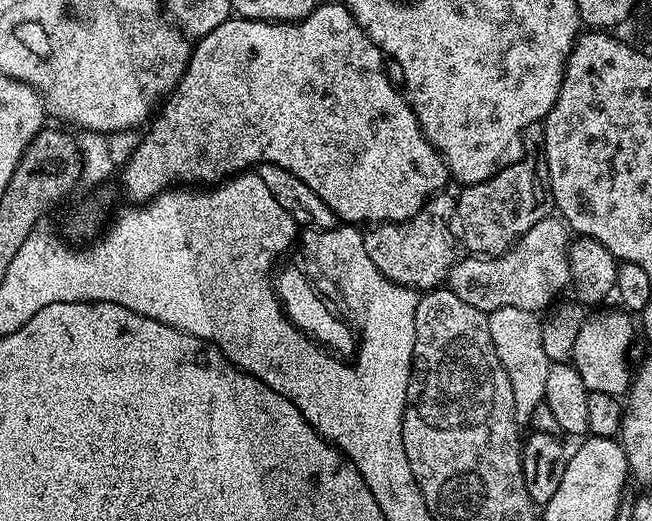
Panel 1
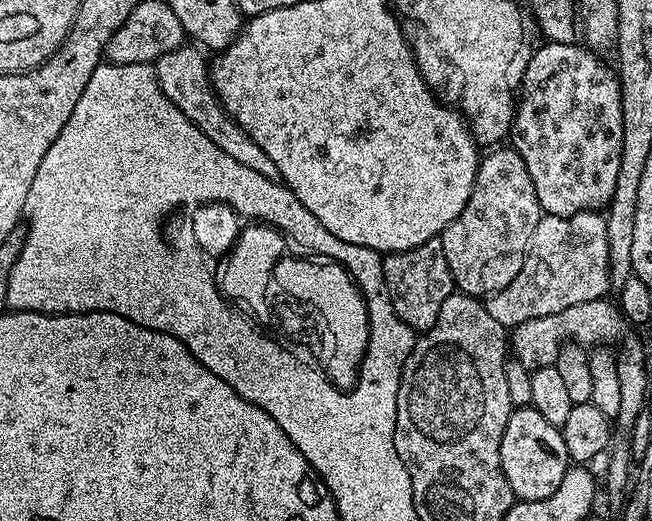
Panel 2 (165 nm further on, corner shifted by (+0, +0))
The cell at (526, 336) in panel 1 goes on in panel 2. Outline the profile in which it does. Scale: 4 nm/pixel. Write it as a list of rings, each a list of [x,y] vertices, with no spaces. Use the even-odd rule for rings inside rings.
[[[601,298],[590,302],[578,302],[578,306],[566,306],[566,310],[562,310],[556,316],[530,318],[522,322],[517,328],[511,329],[511,355],[529,370],[551,368],[555,365],[566,338],[571,338],[575,343],[585,346],[600,346],[608,342],[604,340],[619,341],[625,335],[626,320],[621,315],[619,307],[613,301],[611,304],[610,301],[611,299]]]

